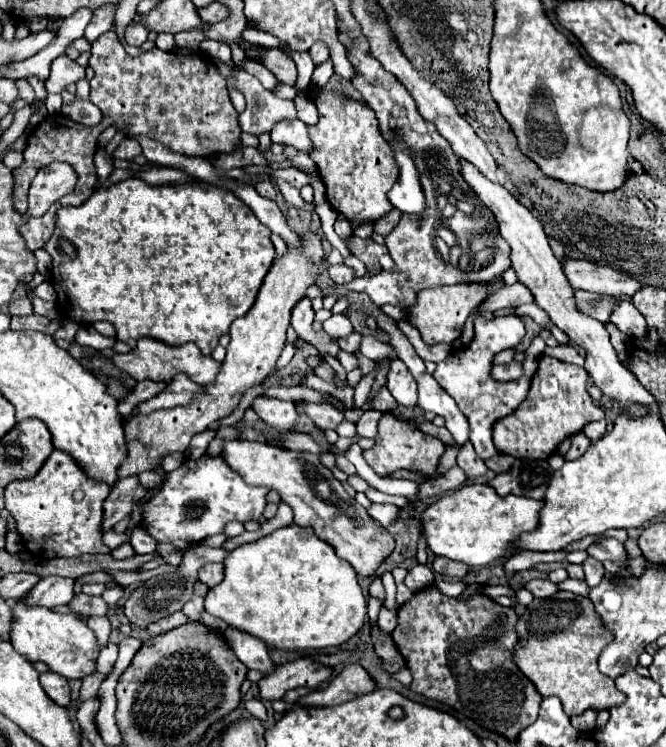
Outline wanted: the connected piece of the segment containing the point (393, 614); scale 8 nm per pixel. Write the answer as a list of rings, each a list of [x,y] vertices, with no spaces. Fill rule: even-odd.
[[[382,606],[378,615],[378,625],[381,630],[390,634],[397,625],[397,612]]]

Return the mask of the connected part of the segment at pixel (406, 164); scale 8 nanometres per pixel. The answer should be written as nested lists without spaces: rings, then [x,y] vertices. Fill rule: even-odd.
[[[393,150],[395,160],[399,164],[399,178],[395,186],[389,190],[389,202],[401,212],[417,214],[425,210],[425,196],[421,192],[419,176],[409,150]]]

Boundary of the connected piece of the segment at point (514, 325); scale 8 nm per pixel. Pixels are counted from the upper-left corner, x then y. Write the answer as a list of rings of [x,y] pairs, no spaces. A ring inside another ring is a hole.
[[[501,316],[491,320],[481,318],[481,330],[475,336],[475,340],[469,344],[469,348],[453,350],[443,362],[437,364],[433,373],[433,378],[439,382],[439,386],[457,402],[459,410],[465,414],[471,428],[469,442],[473,444],[477,456],[483,460],[499,454],[497,448],[493,448],[493,440],[491,440],[493,424],[499,418],[513,414],[519,408],[519,404],[527,398],[531,388],[531,376],[521,376],[519,380],[513,382],[497,382],[491,376],[495,354],[517,346],[523,340],[523,336],[525,336],[525,326],[517,316]]]

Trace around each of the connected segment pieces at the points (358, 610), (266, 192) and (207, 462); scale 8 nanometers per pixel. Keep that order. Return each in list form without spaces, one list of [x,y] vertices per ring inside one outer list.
[[[297,524],[279,528],[257,542],[243,544],[225,558],[225,580],[209,590],[205,598],[205,610],[219,616],[229,626],[235,626],[251,636],[261,638],[271,648],[281,650],[321,650],[341,646],[353,638],[365,622],[367,600],[357,584],[357,574],[349,564],[341,562],[335,550],[321,540],[313,528],[301,528]]]
[[[263,174],[265,176],[265,180],[263,182],[259,182],[259,184],[255,184],[255,188],[257,188],[257,192],[261,194],[261,196],[265,196],[265,198],[271,198],[271,200],[275,200],[275,186],[271,184],[271,180],[269,180],[269,176],[267,174]]]
[[[203,454],[197,460],[185,458],[183,464],[173,470],[163,482],[161,490],[145,506],[145,518],[141,526],[157,540],[169,542],[179,550],[203,542],[207,536],[221,534],[231,520],[247,522],[261,520],[265,510],[267,488],[247,484],[223,456]]]

